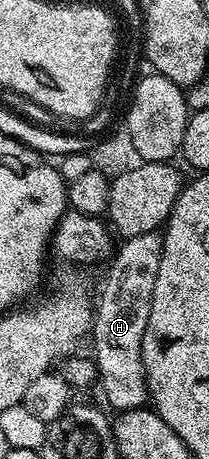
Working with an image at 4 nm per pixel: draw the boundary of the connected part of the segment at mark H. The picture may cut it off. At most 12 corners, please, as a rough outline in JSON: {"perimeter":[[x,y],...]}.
{"perimeter":[[158,231],[122,241],[93,312],[93,361],[119,412],[149,398],[143,342]]}

